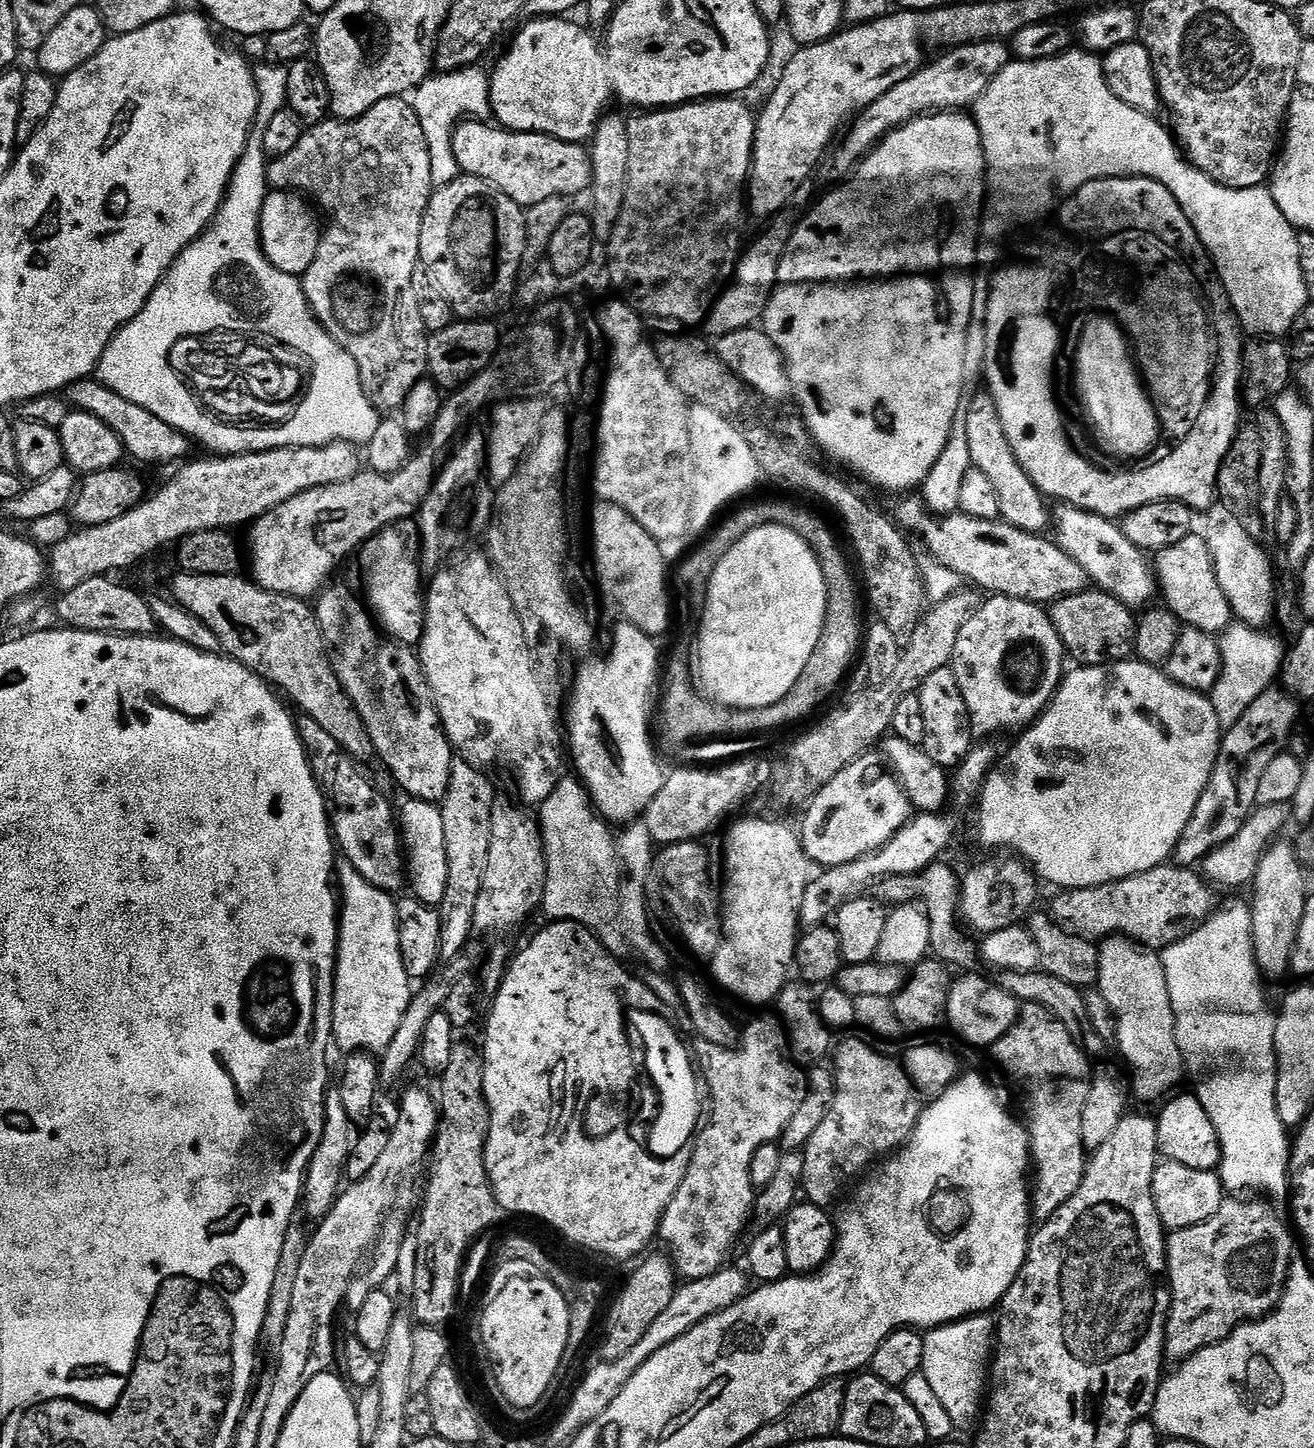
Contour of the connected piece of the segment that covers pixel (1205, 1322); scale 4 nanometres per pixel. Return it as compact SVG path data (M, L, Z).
M1236 1198L1225 1199L1220 1205L1220 1211L1207 1224L1177 1233L1167 1241L1166 1279L1168 1291L1172 1293L1172 1305L1168 1307L1164 1354L1169 1361L1185 1362L1204 1349L1229 1339L1241 1324L1255 1322L1275 1312L1284 1297L1294 1263L1293 1233L1290 1228L1288 1233L1287 1226L1276 1217L1271 1203L1261 1202L1256 1198L1249 1200L1252 1200L1249 1204L1242 1204L1244 1202Z

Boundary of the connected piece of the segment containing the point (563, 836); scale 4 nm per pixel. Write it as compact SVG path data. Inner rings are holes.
M565 775L558 782L558 786L554 786L554 794L550 794L550 798L546 798L546 802L539 805L538 808L538 812L540 812L540 816L538 815L538 844L542 849L542 891L538 900L542 908L544 904L544 912L549 916L547 919L552 922L567 920L573 924L579 924L582 928L587 928L600 941L602 947L614 957L625 958L624 956L629 956L632 960L641 960L645 964L643 967L648 970L667 969L668 952L660 945L659 938L652 933L653 921L650 919L650 909L648 907L648 872L652 868L654 859L654 845L650 838L650 830L642 822L633 822L620 831L613 830L598 815L593 805L592 797L589 796L588 790L583 783L575 775L568 775Z

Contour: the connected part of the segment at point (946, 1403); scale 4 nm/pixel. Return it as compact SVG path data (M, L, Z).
M988 1314L959 1320L955 1324L941 1325L924 1336L922 1375L926 1382L930 1382L938 1402L942 1402L942 1407L946 1414L950 1414L957 1429L964 1428L967 1424L975 1425L981 1415L993 1355L994 1320Z

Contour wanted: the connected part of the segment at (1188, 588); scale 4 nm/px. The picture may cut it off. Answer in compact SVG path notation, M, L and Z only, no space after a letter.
M1203 535L1187 536L1182 542L1155 553L1154 571L1162 600L1164 596L1163 603L1177 616L1181 625L1220 634L1233 623L1230 598L1226 598L1226 590L1222 590L1222 582L1218 582L1216 563Z

